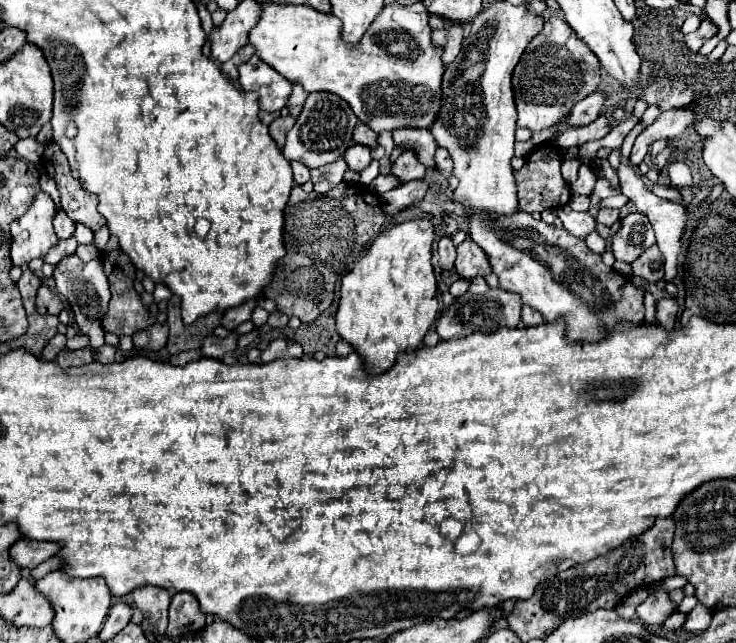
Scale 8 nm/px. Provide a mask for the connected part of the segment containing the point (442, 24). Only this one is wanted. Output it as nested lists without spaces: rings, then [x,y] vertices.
[[[429,13],[428,16],[429,27],[435,31],[435,29],[441,29],[441,31],[447,31],[447,29],[451,29],[451,27],[455,27],[455,25],[461,25],[461,23],[457,23],[457,21],[449,21],[449,19],[445,19],[445,17],[435,17],[435,13]]]

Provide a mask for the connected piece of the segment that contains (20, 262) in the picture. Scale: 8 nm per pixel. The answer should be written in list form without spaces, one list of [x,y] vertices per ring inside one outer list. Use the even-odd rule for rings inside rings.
[[[37,193],[27,213],[11,223],[11,261],[17,267],[25,267],[35,257],[45,257],[57,243],[53,231],[55,205],[47,193]]]

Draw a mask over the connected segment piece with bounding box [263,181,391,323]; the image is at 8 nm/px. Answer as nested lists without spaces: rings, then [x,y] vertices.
[[[341,183],[339,187],[319,195],[305,193],[299,185],[293,187],[285,207],[285,247],[287,255],[279,263],[271,285],[263,291],[265,297],[277,303],[277,309],[289,317],[299,317],[301,323],[311,323],[333,303],[333,291],[345,269],[359,261],[373,237],[391,223],[391,217],[379,207],[375,191],[363,185]]]

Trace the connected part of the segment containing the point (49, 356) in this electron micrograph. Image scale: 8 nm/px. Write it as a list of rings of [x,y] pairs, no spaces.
[[[57,333],[57,335],[45,345],[41,357],[47,359],[47,361],[55,361],[55,357],[57,357],[57,353],[59,353],[61,349],[65,349],[65,335],[63,335],[63,333]]]

